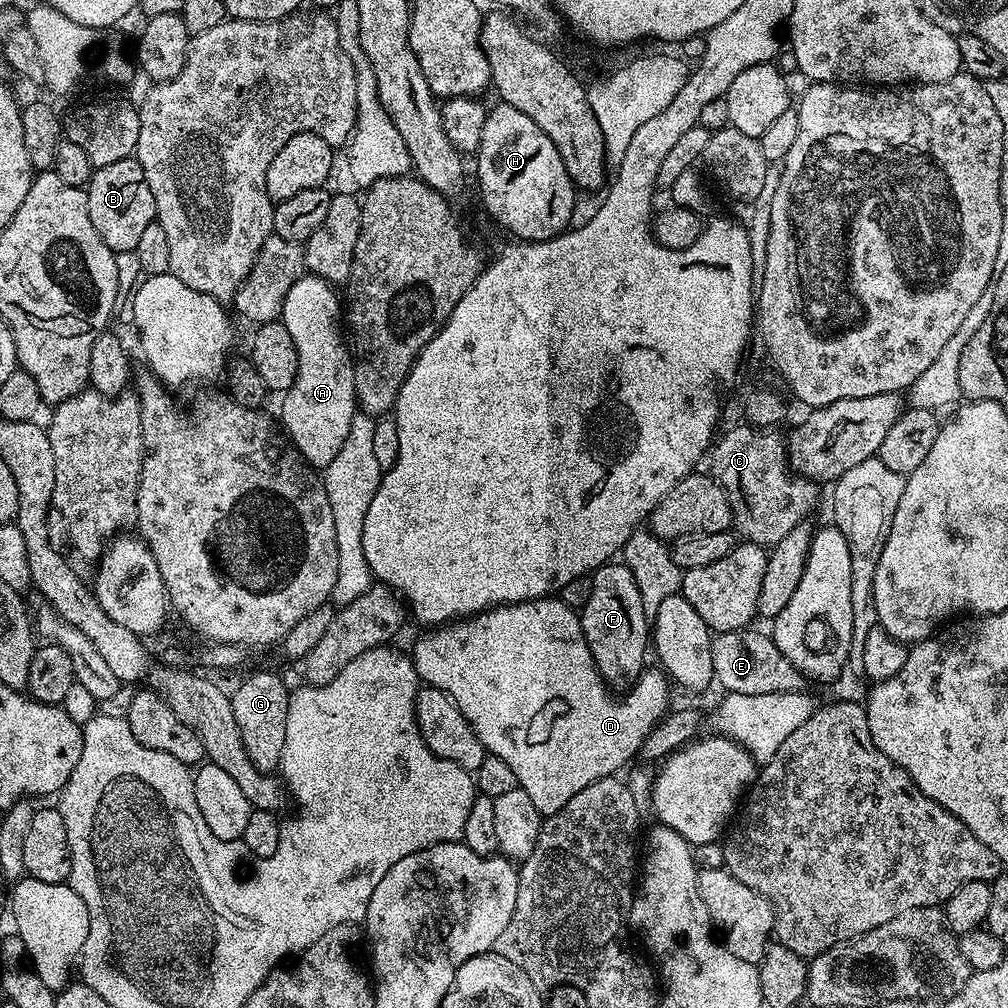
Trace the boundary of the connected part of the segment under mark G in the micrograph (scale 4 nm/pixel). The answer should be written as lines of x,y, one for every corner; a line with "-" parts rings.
272,672
252,673
237,686
236,692
231,693
234,722
238,722
238,734
242,736
242,746
246,746
250,762
254,762
254,766
258,766
258,770
263,772
275,773
279,769
282,746
286,746
286,710
289,695
290,688
284,685
283,678
275,676

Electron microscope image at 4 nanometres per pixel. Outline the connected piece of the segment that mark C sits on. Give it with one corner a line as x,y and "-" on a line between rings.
751,426
743,427
730,429
721,440
719,437
711,445
712,469
710,469
710,475
722,486
722,490
730,502
735,531
749,544
771,546
782,542
782,538
786,538
786,534
790,534
790,530
794,530
794,526
803,524
809,519
808,515
815,510
816,499
820,496
819,490
816,489
819,487
817,481
808,480
805,476
797,476
789,469
786,440
783,435
779,436
779,431
761,430

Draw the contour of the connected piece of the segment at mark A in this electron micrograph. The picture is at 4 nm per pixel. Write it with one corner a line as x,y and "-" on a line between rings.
304,274
290,286
280,308
280,320
290,330
294,350
298,350
298,374
292,389
283,393
278,420
284,435
314,470
323,470
334,462
358,411
354,386
356,366
349,341
348,344
344,341
342,300
336,297
336,292
322,278

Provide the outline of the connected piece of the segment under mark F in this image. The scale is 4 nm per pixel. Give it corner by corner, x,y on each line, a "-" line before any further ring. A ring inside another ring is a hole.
623,562
603,564
591,573
590,579
590,599
578,612
586,646
590,646
590,654
605,684
613,690
627,690
646,670
644,659
650,656
650,621
643,613
634,575

